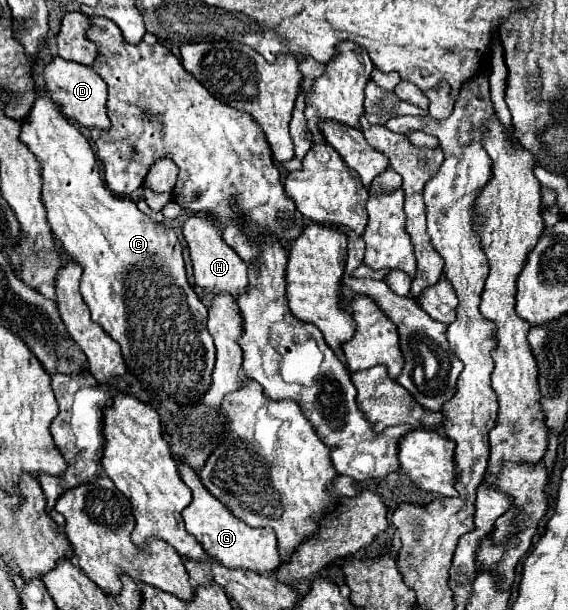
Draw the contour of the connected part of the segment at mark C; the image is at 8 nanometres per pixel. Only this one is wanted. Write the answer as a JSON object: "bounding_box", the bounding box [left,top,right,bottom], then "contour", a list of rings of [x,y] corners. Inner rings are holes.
{"bounding_box":[21,89,215,403],"contour":[[[35,89],[37,97],[35,97],[35,103],[31,107],[31,111],[27,113],[27,117],[23,119],[23,127],[21,127],[21,141],[29,147],[29,151],[41,161],[41,177],[43,177],[43,203],[47,207],[47,219],[51,223],[51,231],[53,235],[61,241],[63,249],[83,267],[83,277],[81,277],[81,295],[87,303],[87,307],[91,309],[91,319],[101,325],[123,349],[123,357],[125,357],[125,365],[127,365],[127,373],[131,375],[125,375],[125,383],[133,385],[139,383],[143,391],[147,391],[149,395],[165,401],[165,399],[173,399],[177,403],[195,403],[211,385],[211,369],[215,365],[215,347],[213,347],[213,341],[211,341],[211,335],[207,331],[207,307],[199,301],[199,297],[195,295],[193,287],[189,285],[187,281],[187,275],[185,275],[185,265],[183,265],[183,245],[181,241],[177,239],[175,231],[171,227],[165,227],[163,223],[155,223],[149,215],[141,213],[135,205],[135,201],[131,201],[129,197],[119,197],[115,193],[111,193],[111,189],[105,185],[105,181],[101,179],[101,173],[99,173],[99,163],[97,163],[97,157],[89,145],[89,141],[81,135],[81,131],[61,113],[61,107],[51,99],[49,91],[39,91]]]}

